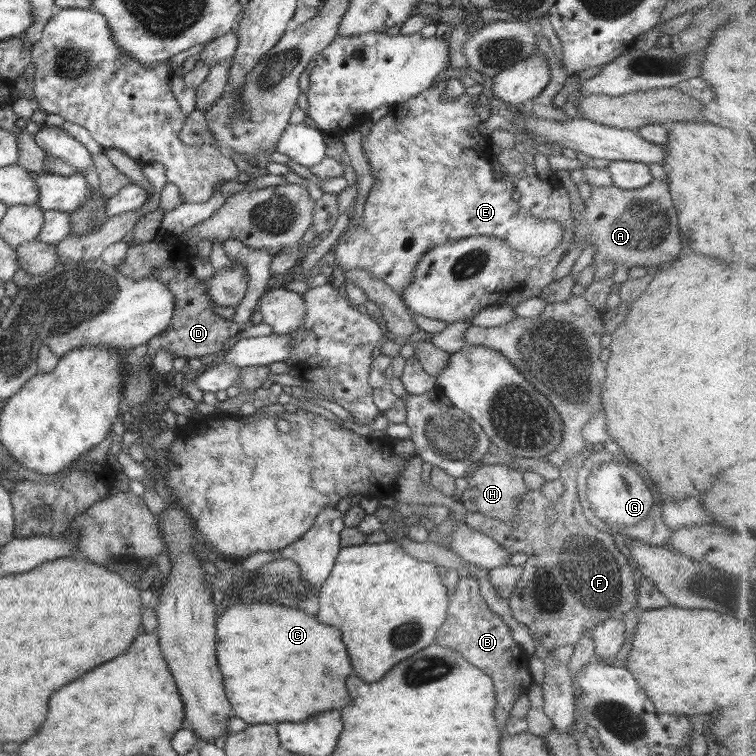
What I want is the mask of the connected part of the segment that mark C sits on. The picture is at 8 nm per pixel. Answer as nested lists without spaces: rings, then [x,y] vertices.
[[[231,600],[229,606],[216,615],[215,628],[217,666],[223,676],[225,696],[233,706],[234,716],[243,722],[249,725],[303,722],[311,714],[335,710],[349,702],[343,680],[353,670],[335,628],[319,624],[301,610],[265,602],[239,604],[235,600]]]

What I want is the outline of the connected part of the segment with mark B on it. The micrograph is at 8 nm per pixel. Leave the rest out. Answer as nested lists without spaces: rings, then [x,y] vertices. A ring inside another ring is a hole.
[[[465,577],[465,588],[454,588],[453,592],[447,592],[446,597],[448,608],[445,620],[437,629],[434,642],[439,646],[446,646],[449,650],[454,650],[463,660],[491,678],[495,694],[493,718],[495,718],[497,726],[501,728],[510,718],[509,710],[517,697],[526,694],[529,686],[533,684],[529,669],[527,669],[530,655],[527,655],[513,641],[507,626],[489,610],[479,595],[475,578]]]

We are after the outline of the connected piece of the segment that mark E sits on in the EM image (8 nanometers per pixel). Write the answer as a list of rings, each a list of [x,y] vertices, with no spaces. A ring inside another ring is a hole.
[[[436,79],[429,89],[390,106],[386,116],[373,123],[369,134],[362,138],[362,154],[375,176],[371,177],[374,181],[363,204],[361,220],[356,225],[349,222],[344,235],[340,234],[333,244],[338,271],[365,269],[374,279],[399,293],[410,281],[410,274],[421,255],[446,240],[455,242],[468,236],[494,236],[534,257],[547,254],[560,241],[562,230],[554,220],[538,220],[519,208],[514,179],[497,170],[488,138],[476,132],[480,120],[472,107],[473,99],[463,93],[450,100],[441,100],[445,81]]]

